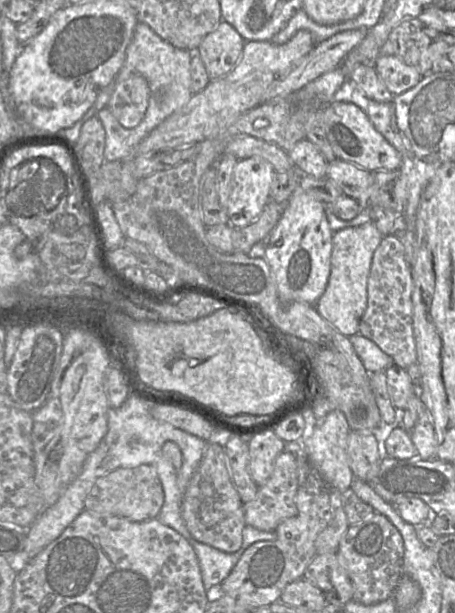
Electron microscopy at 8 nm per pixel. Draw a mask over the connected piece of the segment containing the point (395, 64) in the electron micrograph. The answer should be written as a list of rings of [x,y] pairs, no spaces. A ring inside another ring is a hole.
[[[379,55],[374,62],[374,68],[394,96],[415,87],[422,78],[415,67],[392,55]]]

